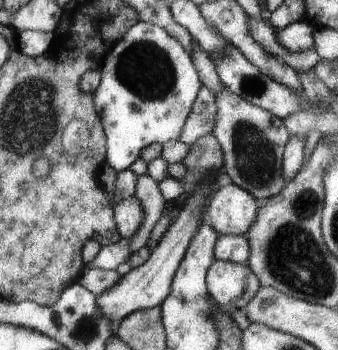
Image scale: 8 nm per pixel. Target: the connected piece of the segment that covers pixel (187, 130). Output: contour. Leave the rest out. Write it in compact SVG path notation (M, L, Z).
M203 85L191 108L191 114L185 122L179 140L190 146L198 138L212 133L216 112L215 94Z

